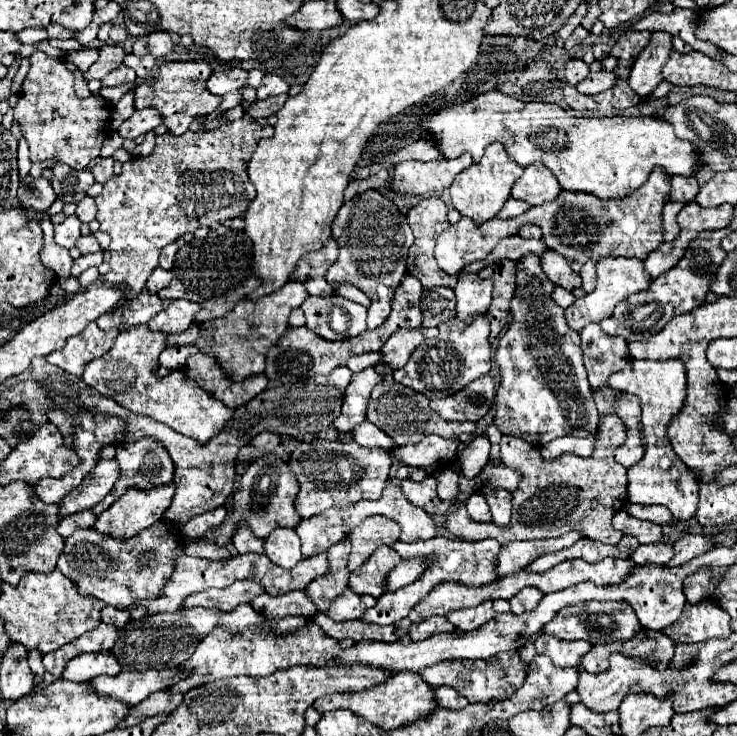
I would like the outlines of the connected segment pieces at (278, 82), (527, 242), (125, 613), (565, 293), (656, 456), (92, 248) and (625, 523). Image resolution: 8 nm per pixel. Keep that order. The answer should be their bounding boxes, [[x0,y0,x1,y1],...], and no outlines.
[[258,75,290,99],[460,235,546,273],[100,605,130,627],[552,287,574,309],[608,359,698,521],[76,233,100,255],[612,511,662,543]]

